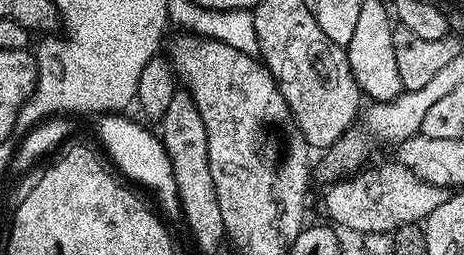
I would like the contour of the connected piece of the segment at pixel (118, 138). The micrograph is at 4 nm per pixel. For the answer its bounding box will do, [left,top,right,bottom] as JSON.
[97,115,183,224]

